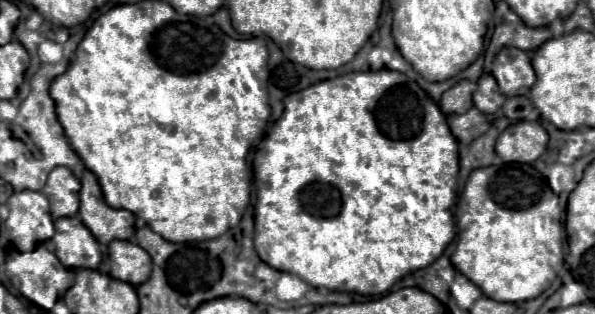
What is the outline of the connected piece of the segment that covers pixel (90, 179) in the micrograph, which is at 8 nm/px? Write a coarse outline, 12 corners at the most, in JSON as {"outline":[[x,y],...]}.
{"outline":[[81,177],[81,221],[103,245],[133,239],[135,215],[105,203],[97,177]]}

